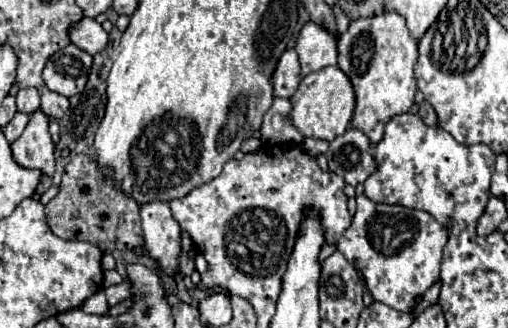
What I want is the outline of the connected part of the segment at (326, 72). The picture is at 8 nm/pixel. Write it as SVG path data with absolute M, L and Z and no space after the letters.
M327 66L301 80L299 90L291 96L291 104L291 124L305 138L321 138L331 142L339 134L345 134L351 124L355 110L355 92L349 78L343 74L343 70L339 70L339 66Z

